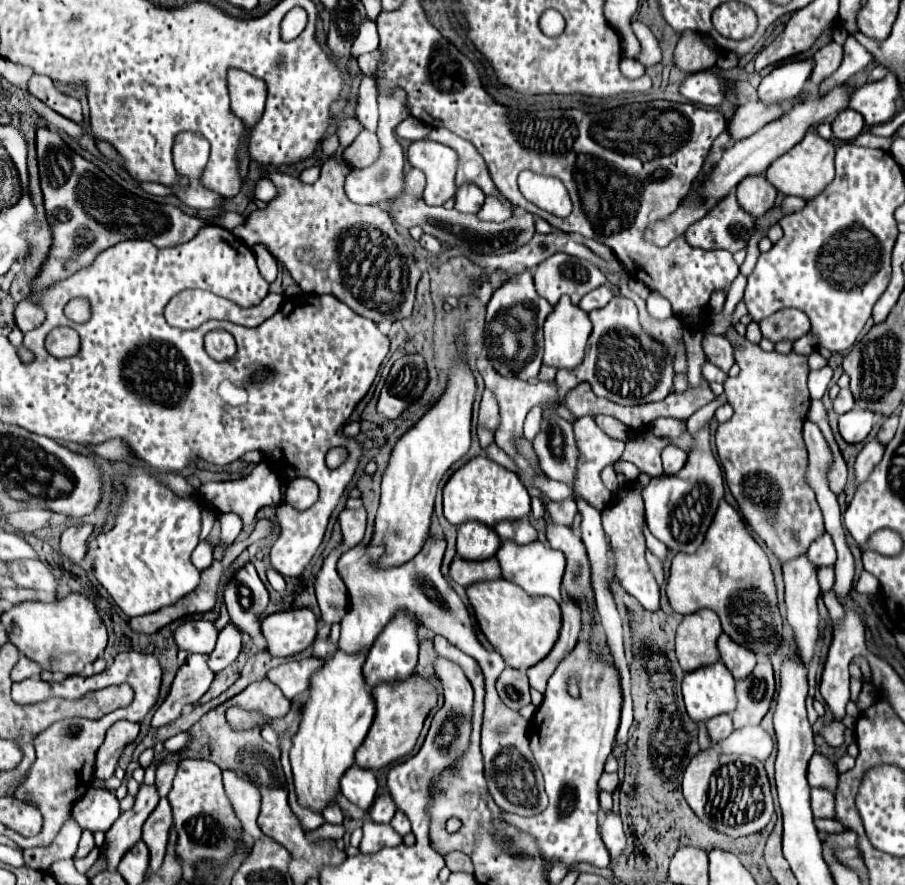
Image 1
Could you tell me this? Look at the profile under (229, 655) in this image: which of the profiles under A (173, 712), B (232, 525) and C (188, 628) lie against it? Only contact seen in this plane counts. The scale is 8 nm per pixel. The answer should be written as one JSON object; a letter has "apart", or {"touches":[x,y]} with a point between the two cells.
{"A":{"touches":[208,665]},"B":"apart","C":{"touches":[215,643]}}

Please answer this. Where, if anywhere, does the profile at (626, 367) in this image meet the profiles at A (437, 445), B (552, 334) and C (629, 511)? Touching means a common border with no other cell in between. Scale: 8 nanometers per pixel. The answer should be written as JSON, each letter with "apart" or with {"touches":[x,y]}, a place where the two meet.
{"A":"apart","B":{"touches":[585,347]},"C":"apart"}

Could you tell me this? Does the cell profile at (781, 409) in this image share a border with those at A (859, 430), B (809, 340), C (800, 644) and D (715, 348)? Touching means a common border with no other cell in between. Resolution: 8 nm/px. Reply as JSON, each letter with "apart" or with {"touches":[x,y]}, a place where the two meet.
{"A":"apart","B":{"touches":[799,352]},"C":{"touches":[794,556]},"D":{"touches":[731,347]}}

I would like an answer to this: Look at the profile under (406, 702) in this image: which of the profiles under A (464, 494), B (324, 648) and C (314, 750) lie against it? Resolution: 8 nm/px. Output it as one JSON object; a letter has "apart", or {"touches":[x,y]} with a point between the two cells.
{"A":"apart","B":"apart","C":{"touches":[369,727]}}

